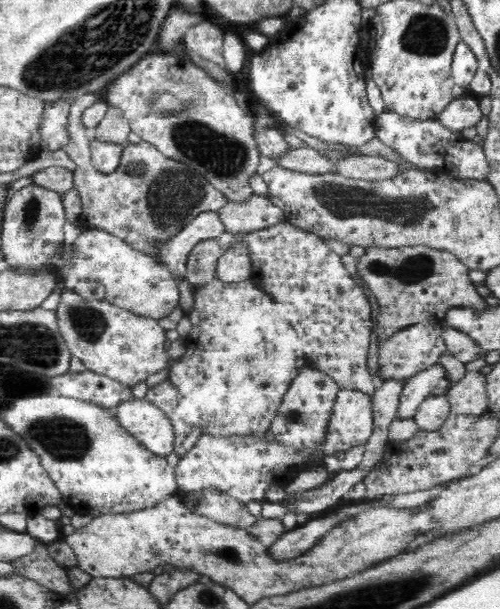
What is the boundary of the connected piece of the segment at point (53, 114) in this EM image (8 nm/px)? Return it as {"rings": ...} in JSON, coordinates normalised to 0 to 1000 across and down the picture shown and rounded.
{"rings":[[[116,164],[102,171],[90,171],[86,182],[84,204],[78,215],[84,218],[86,238],[84,250],[90,246],[122,246],[138,235],[134,220],[134,190],[142,166]]]}

